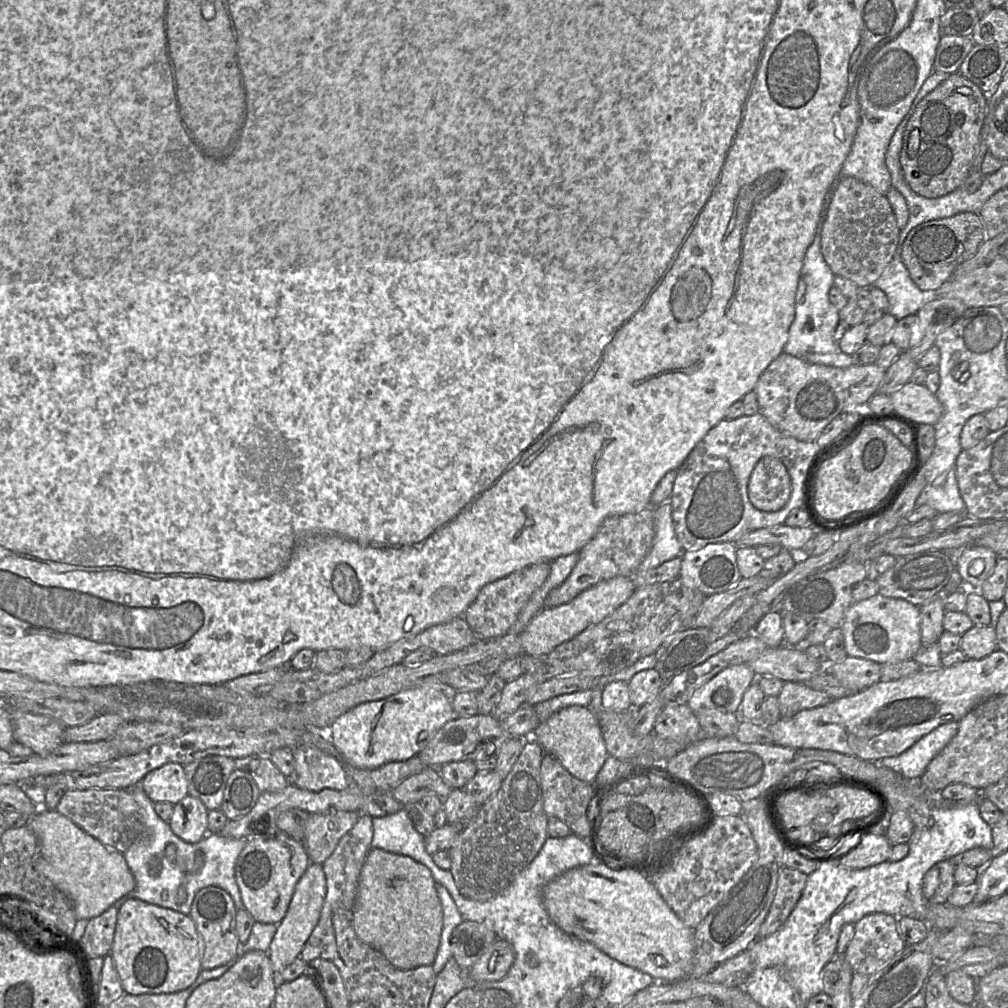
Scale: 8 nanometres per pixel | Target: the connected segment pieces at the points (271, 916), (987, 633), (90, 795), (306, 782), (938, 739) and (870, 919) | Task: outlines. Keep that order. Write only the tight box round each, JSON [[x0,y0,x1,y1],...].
[[235,825,311,924],[960,626,998,659],[56,790,144,853],[289,746,350,792],[871,721,958,780],[844,914,907,976]]

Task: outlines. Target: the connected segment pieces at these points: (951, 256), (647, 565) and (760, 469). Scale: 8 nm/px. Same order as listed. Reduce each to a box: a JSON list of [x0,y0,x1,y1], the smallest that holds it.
[[901,212,985,295],[638,502,682,571],[748,456,792,512]]

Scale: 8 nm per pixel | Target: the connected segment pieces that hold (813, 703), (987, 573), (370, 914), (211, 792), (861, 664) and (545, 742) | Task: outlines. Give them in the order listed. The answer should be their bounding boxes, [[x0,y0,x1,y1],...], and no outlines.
[[778,681,831,718],[955,545,999,595],[353,848,443,970],[184,755,236,810],[830,657,881,692],[532,705,608,784]]

